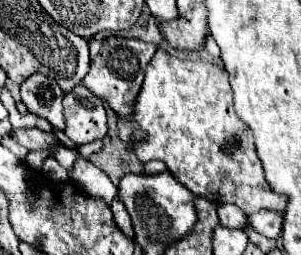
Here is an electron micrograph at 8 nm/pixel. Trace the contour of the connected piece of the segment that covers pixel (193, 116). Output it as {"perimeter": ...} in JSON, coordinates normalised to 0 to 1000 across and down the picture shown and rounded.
{"perimeter":[[[522,192],[482,278],[482,318],[449,404],[449,467],[442,475],[395,467],[389,490],[395,537],[415,561],[429,561],[449,506],[475,506],[495,537],[482,561],[449,569],[455,616],[475,639],[502,624],[548,631],[575,694],[601,710],[641,765],[681,773],[694,788],[774,796],[827,843],[867,820],[947,827],[947,773],[907,765],[907,749],[894,749],[894,718],[880,718],[880,678],[867,631],[854,624],[841,529],[827,498],[814,498],[814,482],[801,482],[801,467],[774,435],[774,365],[761,333],[761,294],[748,294],[748,271],[734,271],[728,255],[694,239],[595,231],[548,208],[542,192]]]}

